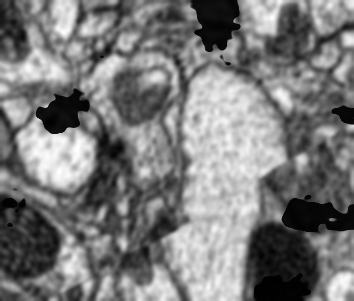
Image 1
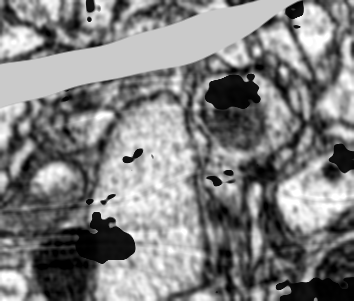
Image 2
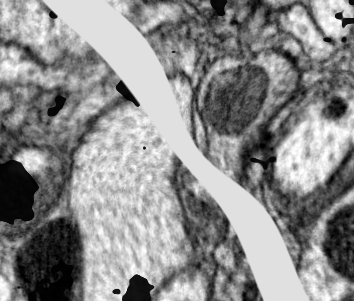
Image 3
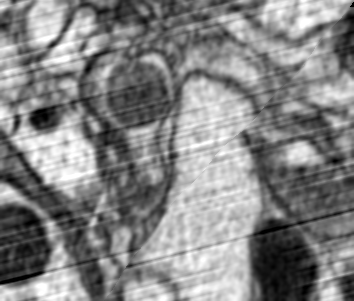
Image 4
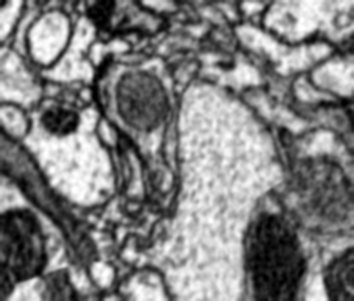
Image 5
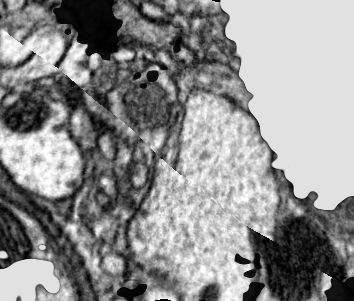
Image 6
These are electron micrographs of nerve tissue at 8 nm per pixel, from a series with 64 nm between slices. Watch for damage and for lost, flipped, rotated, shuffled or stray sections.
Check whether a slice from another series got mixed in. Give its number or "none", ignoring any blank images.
none

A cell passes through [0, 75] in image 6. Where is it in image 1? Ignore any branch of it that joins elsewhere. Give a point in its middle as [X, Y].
[95, 24]

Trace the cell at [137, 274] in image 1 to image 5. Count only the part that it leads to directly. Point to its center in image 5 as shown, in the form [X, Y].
[144, 292]

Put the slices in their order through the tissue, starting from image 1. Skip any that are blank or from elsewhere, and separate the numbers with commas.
1, 2, 3, 4, 5, 6

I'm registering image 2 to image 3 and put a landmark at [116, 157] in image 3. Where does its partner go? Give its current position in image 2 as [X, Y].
[140, 179]

